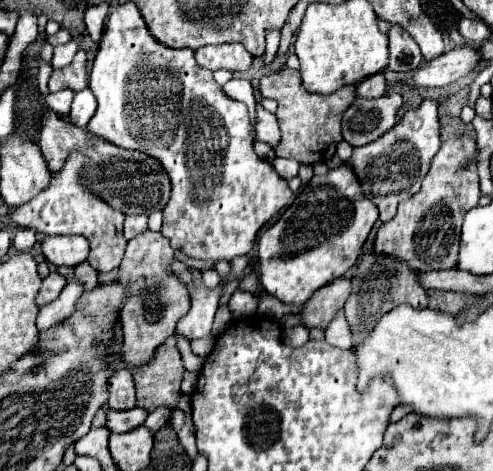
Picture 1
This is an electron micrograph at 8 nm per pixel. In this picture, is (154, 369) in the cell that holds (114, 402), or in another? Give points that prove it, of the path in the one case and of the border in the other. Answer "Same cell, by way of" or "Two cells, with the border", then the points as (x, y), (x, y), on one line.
Two cells, with the border (112, 373), (118, 372), (119, 370), (128, 370), (129, 372), (131, 372), (136, 388), (136, 406)

